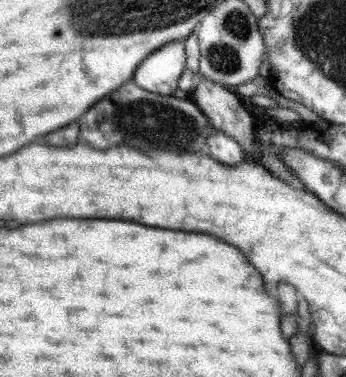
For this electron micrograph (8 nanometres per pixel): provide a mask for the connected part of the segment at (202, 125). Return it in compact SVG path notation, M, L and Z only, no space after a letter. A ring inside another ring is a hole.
M133 79L124 82L118 90L110 92L90 108L76 122L79 125L79 139L96 150L110 146L128 144L138 150L168 150L168 152L203 152L213 134L210 120L198 109L190 97L179 99L162 96L140 88Z

